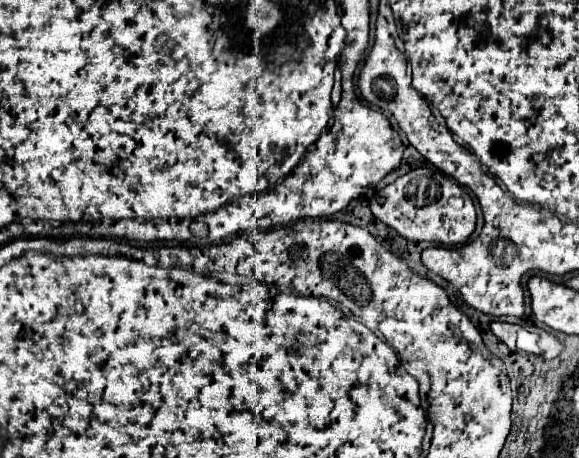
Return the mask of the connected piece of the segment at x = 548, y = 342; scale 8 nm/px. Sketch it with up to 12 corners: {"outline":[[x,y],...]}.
{"outline":[[540,332],[544,358],[562,352],[560,340],[548,332]]}

